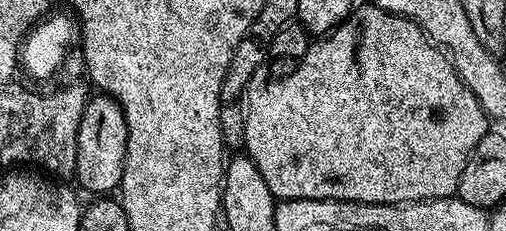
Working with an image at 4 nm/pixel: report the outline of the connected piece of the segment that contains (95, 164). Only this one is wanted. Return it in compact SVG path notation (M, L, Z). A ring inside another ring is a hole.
M96 94L84 105L76 135L76 170L77 180L88 192L115 193L120 186L120 176L124 172L124 155L128 131L119 104L111 96Z

